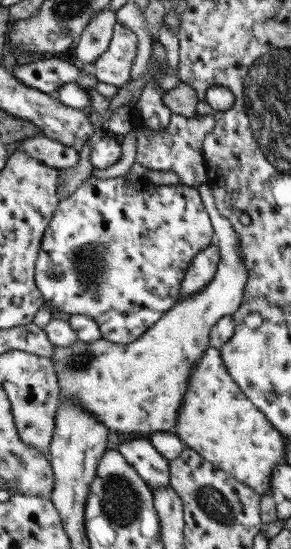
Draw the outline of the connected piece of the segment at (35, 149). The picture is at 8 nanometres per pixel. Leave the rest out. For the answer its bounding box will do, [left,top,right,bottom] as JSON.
[18,135,79,170]

